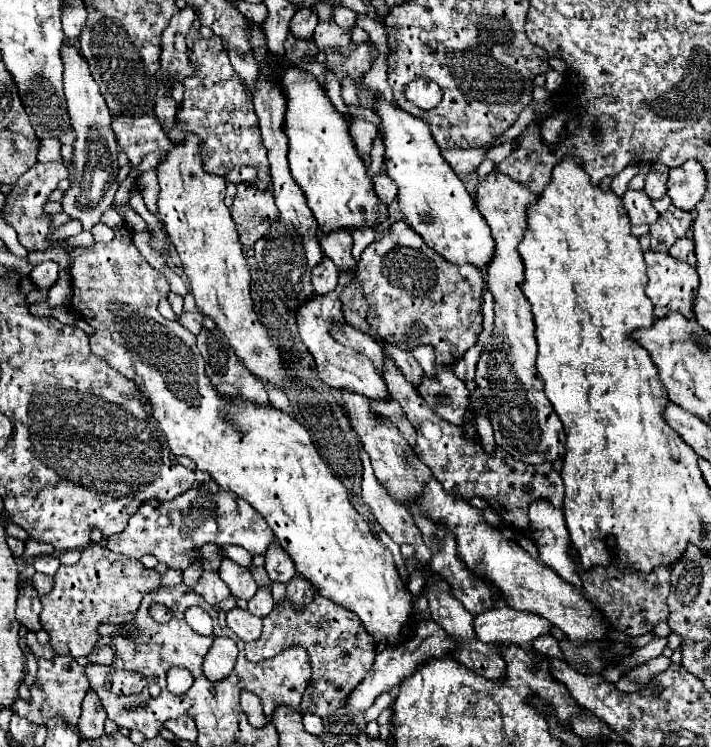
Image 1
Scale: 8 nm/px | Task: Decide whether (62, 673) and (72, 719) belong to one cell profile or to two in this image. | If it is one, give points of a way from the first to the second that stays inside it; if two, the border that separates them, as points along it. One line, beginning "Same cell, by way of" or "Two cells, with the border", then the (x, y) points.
Same cell, by way of (68, 689), (70, 717)

